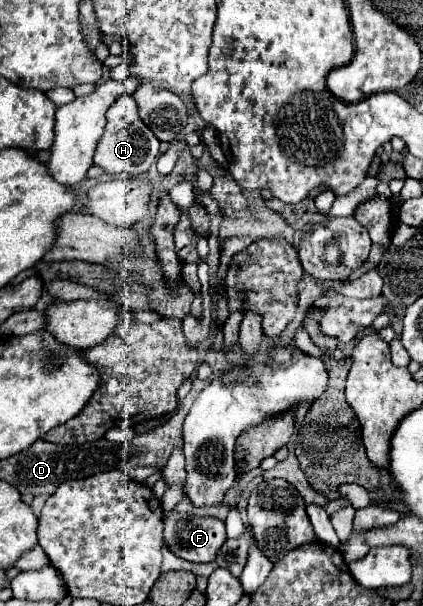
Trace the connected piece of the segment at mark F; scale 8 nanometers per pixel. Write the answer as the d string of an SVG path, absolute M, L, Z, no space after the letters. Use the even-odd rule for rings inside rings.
M164 512L164 542L170 552L188 562L214 562L216 552L226 542L224 522L218 518Z

